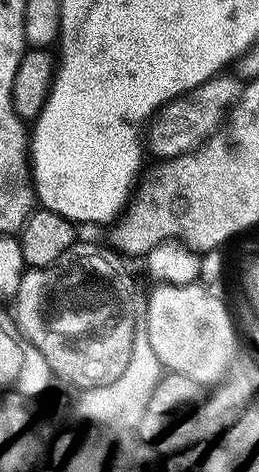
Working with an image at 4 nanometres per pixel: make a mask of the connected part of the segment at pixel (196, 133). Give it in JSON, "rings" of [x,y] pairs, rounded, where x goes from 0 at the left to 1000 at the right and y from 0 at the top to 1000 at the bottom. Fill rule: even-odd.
{"rings":[[[853,155],[830,167],[803,169],[776,184],[718,195],[691,210],[672,210],[618,229],[564,269],[568,318],[583,326],[591,320],[606,328],[598,335],[618,341],[757,318],[772,305],[853,275],[873,246],[923,212],[911,208],[927,201],[927,184],[934,193],[931,169],[907,157]]]}

